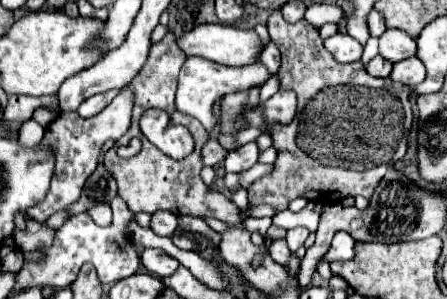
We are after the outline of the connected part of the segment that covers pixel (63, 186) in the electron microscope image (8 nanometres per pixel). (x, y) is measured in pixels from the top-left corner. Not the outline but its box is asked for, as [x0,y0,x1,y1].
[26,90,132,222]

